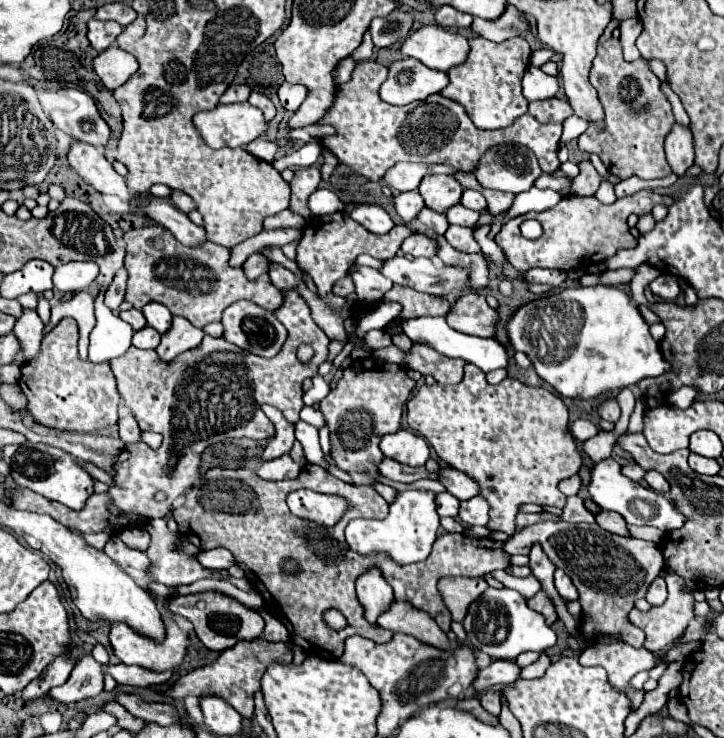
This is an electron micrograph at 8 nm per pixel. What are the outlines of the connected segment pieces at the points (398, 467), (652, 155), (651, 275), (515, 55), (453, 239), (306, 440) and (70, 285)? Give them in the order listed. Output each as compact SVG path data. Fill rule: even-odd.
M384 458L378 464L378 470L382 476L386 476L394 482L400 482L400 484L412 484L422 478L430 478L430 480L440 478L440 472L428 472L424 466L402 466L400 462L394 462L392 458Z
M608 38L598 46L598 56L594 58L592 70L590 70L590 84L598 90L600 102L606 112L606 130L598 132L596 126L590 124L588 132L584 132L578 138L580 150L588 154L598 154L602 162L606 164L608 172L620 178L638 176L644 180L652 178L664 178L672 174L666 158L664 158L664 138L674 126L674 114L672 106L666 98L666 94L660 88L660 80L650 70L648 60L640 58L636 62L626 62L622 58L622 46L618 38ZM648 104L650 110L646 114L636 116L634 108L640 108ZM646 118L658 118L658 126L652 128L646 124Z
M642 264L638 270L636 270L636 274L634 274L634 278L632 278L632 282L630 282L630 290L632 290L632 300L636 302L636 304L648 304L648 300L646 300L646 296L644 296L645 288L658 277L662 272L654 266L650 266L650 264Z
M476 36L470 40L468 60L448 72L450 84L442 90L442 96L460 102L472 122L482 130L510 126L528 108L528 102L522 94L522 76L528 64L530 46L524 38L510 38L502 44L494 44L482 36Z
M450 226L444 236L450 242L450 246L456 248L456 250L460 250L460 252L480 252L478 242L474 240L474 228Z
M298 420L296 422L296 440L302 444L306 460L310 464L318 464L324 470L330 470L330 462L324 458L324 454L320 450L320 444L318 444L318 430L312 424L308 424L304 420Z
M68 262L54 268L53 284L60 292L70 290L88 290L88 286L98 276L96 262Z

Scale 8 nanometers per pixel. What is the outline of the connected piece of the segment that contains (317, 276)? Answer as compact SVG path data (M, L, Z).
M334 212L328 216L312 216L302 230L302 240L298 242L298 248L296 248L298 252L296 262L314 278L318 296L326 298L332 284L344 276L346 268L360 254L370 254L378 260L390 260L396 256L396 250L400 248L402 240L408 238L410 234L412 232L404 224L394 226L388 234L382 234L382 236L372 234L364 226L358 226L358 222L352 222L352 218L346 212Z

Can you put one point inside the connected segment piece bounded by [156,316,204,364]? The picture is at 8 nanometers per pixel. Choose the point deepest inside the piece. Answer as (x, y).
(181, 337)

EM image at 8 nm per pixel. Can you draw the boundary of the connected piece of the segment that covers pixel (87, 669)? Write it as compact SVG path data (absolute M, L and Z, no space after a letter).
M84 654L76 662L70 678L62 686L50 690L50 696L62 704L94 698L104 690L102 678L102 666L92 658L92 654Z

